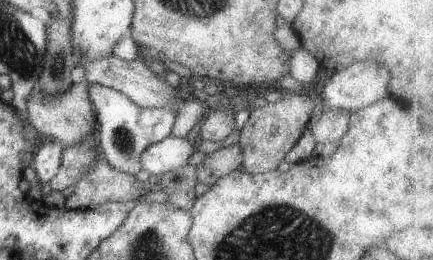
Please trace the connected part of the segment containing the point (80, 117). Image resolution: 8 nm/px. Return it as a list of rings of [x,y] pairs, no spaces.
[[[88,81],[73,84],[70,86],[70,90],[66,90],[64,94],[58,94],[58,96],[44,94],[39,88],[36,88],[28,96],[27,123],[36,130],[40,140],[60,141],[64,147],[68,148],[68,146],[74,146],[74,144],[82,142],[90,134],[94,134],[92,140],[94,140],[94,144],[98,142],[98,148],[100,148],[97,115],[88,96],[90,84],[91,82]]]

